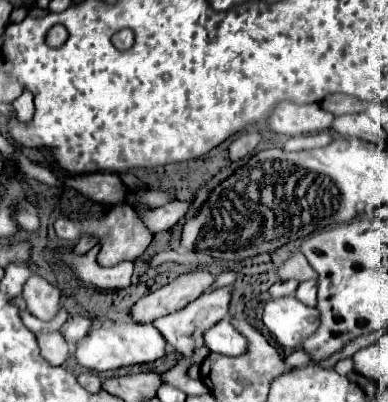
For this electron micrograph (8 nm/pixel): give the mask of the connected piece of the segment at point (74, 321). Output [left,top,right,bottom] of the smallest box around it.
[60,313,92,343]

